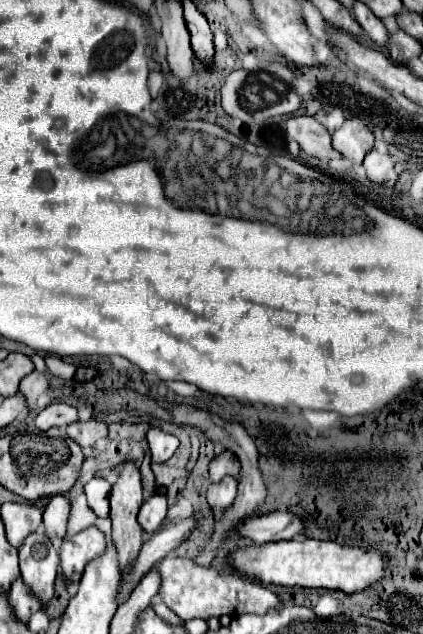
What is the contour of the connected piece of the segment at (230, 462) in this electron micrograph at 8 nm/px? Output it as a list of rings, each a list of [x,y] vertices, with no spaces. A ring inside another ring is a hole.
[[[221,451],[209,463],[209,475],[213,483],[219,483],[225,475],[235,475],[239,479],[239,461],[231,451]]]

